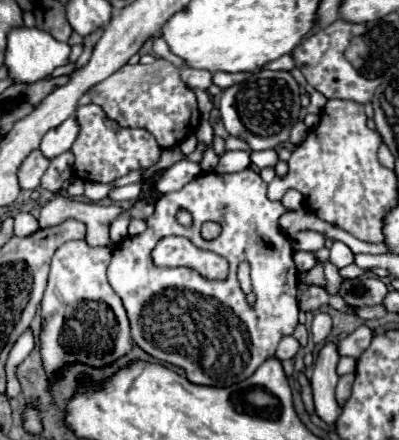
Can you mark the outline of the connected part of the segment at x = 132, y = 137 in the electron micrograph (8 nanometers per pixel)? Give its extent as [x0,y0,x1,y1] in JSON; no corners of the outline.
[72,103,162,183]

